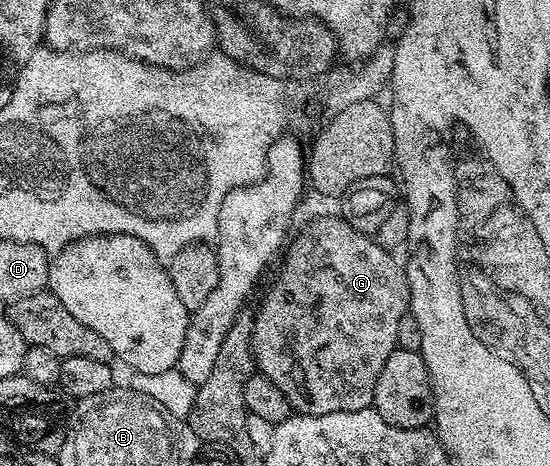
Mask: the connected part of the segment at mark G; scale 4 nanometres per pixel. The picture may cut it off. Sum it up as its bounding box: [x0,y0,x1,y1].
[252,214,410,416]

